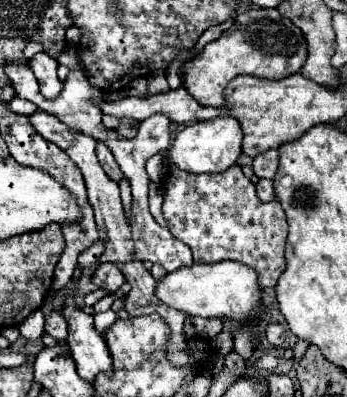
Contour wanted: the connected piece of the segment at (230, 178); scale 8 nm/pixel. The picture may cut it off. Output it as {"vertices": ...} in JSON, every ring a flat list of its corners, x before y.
{"vertices":[[171,164,161,188,165,192,163,216,169,222,169,230,191,248,195,262,239,260,257,268,263,288,277,284,285,270,285,212,277,200,261,202,255,194,255,184,239,166,231,166,223,174,191,174]]}

